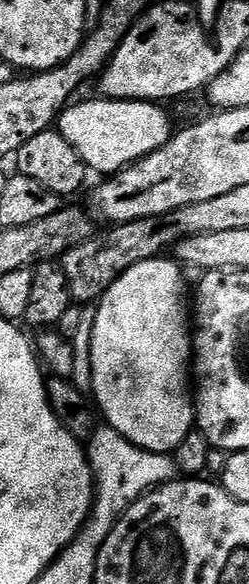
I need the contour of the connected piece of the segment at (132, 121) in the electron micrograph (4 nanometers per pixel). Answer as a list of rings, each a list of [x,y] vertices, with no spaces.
[[[94,98],[88,103],[76,102],[68,106],[57,120],[58,131],[65,137],[65,141],[69,141],[69,145],[73,145],[73,149],[77,149],[77,153],[83,158],[83,164],[92,172],[100,171],[100,176],[110,177],[116,171],[122,171],[124,167],[130,167],[138,159],[161,149],[171,140],[173,134],[171,119],[162,111],[164,108],[160,104],[140,103],[129,99]]]

